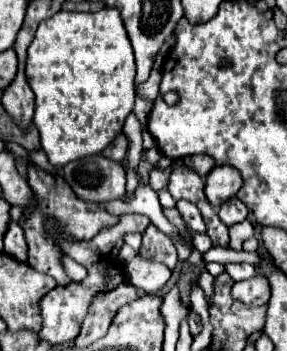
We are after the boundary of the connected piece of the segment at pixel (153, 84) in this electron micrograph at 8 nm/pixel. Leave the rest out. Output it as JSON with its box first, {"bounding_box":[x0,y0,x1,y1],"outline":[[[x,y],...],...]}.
{"bounding_box":[137,69,162,102],"outline":[[[153,69],[150,76],[144,84],[137,86],[137,91],[142,94],[146,100],[154,102],[159,95],[159,85],[162,79],[162,72],[157,69]]]}

